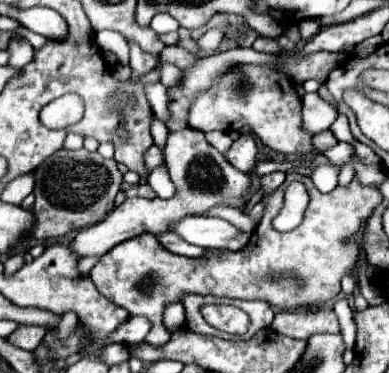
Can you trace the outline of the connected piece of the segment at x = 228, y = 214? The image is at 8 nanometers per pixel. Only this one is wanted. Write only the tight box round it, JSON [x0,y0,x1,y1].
[208,206,254,232]

